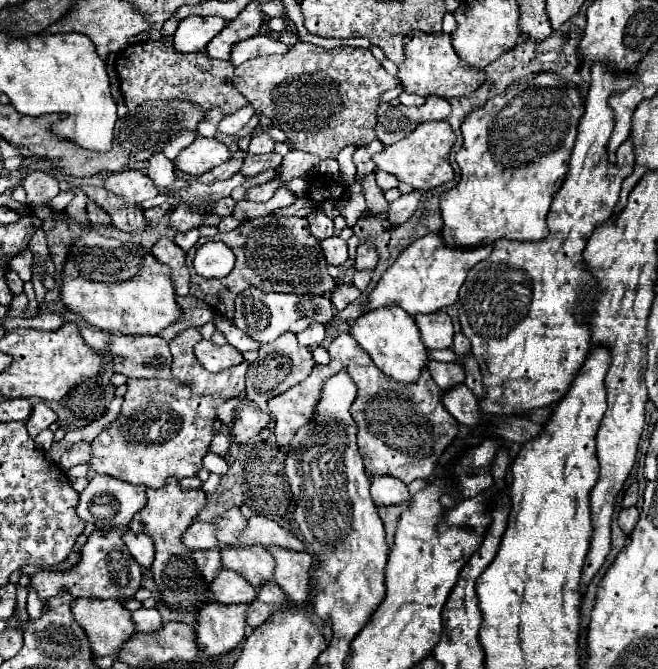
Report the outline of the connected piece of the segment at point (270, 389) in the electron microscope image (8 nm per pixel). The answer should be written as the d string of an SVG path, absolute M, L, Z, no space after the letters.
M282 333L276 341L262 345L258 353L260 353L258 361L250 363L250 369L246 373L246 397L250 401L254 401L262 411L268 409L270 399L280 395L282 391L294 387L296 383L304 381L310 375L312 367L316 365L310 349L300 347L294 333Z

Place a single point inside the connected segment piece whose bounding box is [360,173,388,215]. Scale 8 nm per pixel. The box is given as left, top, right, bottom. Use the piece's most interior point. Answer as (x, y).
(374, 195)

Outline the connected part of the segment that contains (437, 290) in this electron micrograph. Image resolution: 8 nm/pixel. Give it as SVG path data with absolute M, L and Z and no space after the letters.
M430 233L426 237L420 237L398 255L392 267L386 269L386 273L380 277L378 285L362 305L362 313L374 311L386 305L398 305L406 313L416 317L420 313L426 315L426 313L434 313L444 307L450 307L458 299L458 291L466 281L470 267L484 261L490 255L490 251L492 251L492 245L476 247L476 249L450 249L442 245L440 233Z

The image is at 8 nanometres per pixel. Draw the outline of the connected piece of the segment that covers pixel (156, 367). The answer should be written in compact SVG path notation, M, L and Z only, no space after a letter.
M112 335L106 349L112 355L116 373L142 379L172 377L172 353L162 337Z

